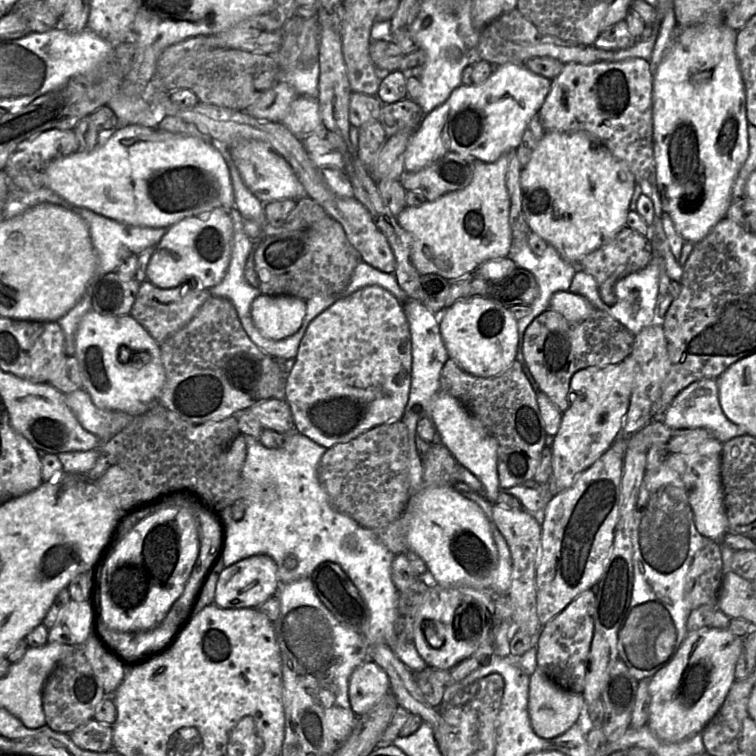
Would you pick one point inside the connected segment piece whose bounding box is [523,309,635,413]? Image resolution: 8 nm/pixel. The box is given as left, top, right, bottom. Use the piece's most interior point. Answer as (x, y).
(554, 349)

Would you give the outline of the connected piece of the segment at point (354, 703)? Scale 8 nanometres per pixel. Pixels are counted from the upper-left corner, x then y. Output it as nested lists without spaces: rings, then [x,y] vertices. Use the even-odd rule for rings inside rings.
[[[368,658],[352,673],[349,680],[349,702],[359,717],[368,713],[390,692],[387,673]]]

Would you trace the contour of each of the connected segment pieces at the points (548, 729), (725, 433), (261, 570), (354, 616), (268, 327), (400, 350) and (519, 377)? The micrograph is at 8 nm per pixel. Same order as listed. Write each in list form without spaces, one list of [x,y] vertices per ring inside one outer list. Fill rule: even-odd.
[[[537,668],[530,676],[529,717],[534,732],[542,738],[555,738],[569,730],[580,718],[584,708],[582,694],[559,688]]]
[[[702,379],[691,383],[672,400],[663,416],[663,423],[672,429],[703,428],[722,444],[729,440],[746,435],[747,432],[725,415],[719,400],[716,379]]]
[[[255,555],[240,560],[221,572],[216,584],[214,604],[223,609],[258,608],[276,595],[280,587],[275,561],[268,555]]]
[[[333,562],[320,564],[311,580],[317,596],[335,618],[366,638],[369,610],[340,565]]]
[[[258,295],[251,304],[254,326],[267,338],[281,340],[298,331],[306,314],[305,300],[291,295]]]
[[[366,286],[349,296],[339,299],[316,316],[308,325],[298,347],[291,371],[286,375],[285,400],[288,402],[294,420],[294,431],[305,435],[315,443],[328,449],[335,444],[347,442],[365,431],[388,422],[402,419],[407,405],[412,369],[411,335],[402,303],[388,290],[380,286]]]
[[[449,357],[441,370],[440,387],[455,397],[496,440],[497,473],[501,491],[534,480],[547,433],[536,392],[517,360],[502,374],[482,378],[465,372]]]

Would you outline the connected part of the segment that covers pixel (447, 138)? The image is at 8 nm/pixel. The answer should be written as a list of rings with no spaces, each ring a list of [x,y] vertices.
[[[506,63],[493,66],[493,73],[480,85],[460,85],[442,105],[425,115],[418,129],[412,133],[404,154],[405,172],[418,171],[448,153],[471,155],[477,160],[492,163],[501,155],[515,150],[529,121],[539,112],[550,92],[551,81],[531,72],[523,64]]]

